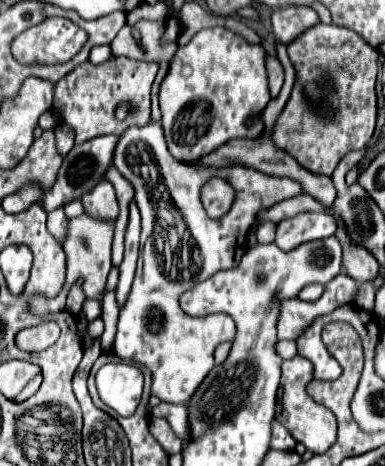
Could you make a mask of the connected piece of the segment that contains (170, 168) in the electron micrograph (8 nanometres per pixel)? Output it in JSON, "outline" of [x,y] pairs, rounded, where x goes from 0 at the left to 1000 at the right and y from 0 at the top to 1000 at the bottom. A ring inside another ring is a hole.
{"outline":[[[382,262],[377,270],[340,270],[330,275],[299,313],[294,356],[345,395],[351,403],[351,433],[366,451],[366,579],[351,601],[340,631],[325,648],[325,661],[309,674],[304,695],[304,725],[294,755],[309,760],[314,773],[345,773],[377,781],[397,803],[397,828],[392,845],[418,854],[423,863],[444,867],[486,867],[512,837],[512,828],[527,820],[527,811],[543,803],[543,794],[558,785],[553,777],[553,751],[574,734],[600,734],[610,725],[610,691],[595,674],[543,674],[532,682],[501,682],[481,674],[465,657],[465,631],[475,622],[501,618],[506,609],[538,601],[569,579],[590,579],[621,567],[626,549],[642,536],[642,502],[668,476],[668,464],[683,446],[699,446],[704,438],[719,438],[725,429],[745,429],[761,421],[787,416],[787,403],[777,391],[740,382],[740,378],[699,378],[662,361],[642,356],[590,356],[590,361],[522,361],[522,356],[486,356],[481,348],[455,343],[429,309],[423,275],[413,262]],[[397,356],[413,365],[413,395],[429,403],[429,416],[403,421],[397,408]],[[548,382],[579,382],[610,403],[610,429],[600,451],[574,464],[569,472],[548,472],[522,438],[522,403]],[[465,485],[486,485],[486,498],[465,494]]]}

